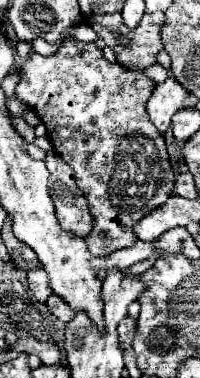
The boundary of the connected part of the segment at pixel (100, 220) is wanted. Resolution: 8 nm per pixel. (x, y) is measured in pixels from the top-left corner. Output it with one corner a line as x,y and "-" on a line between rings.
66,38
58,52
42,56
30,52
22,64
22,80
16,86
16,98
24,100
30,108
36,106
36,114
48,130
48,138
54,152
62,156
74,170
74,178
94,214
94,228
86,236
88,250
94,256
108,256
120,248
132,246
138,238
134,236
134,224
168,200
174,192
174,170
166,152
164,136
154,128
146,116
146,102
154,90
154,80
144,72
132,72
118,62
108,62
102,50
92,42
78,42

